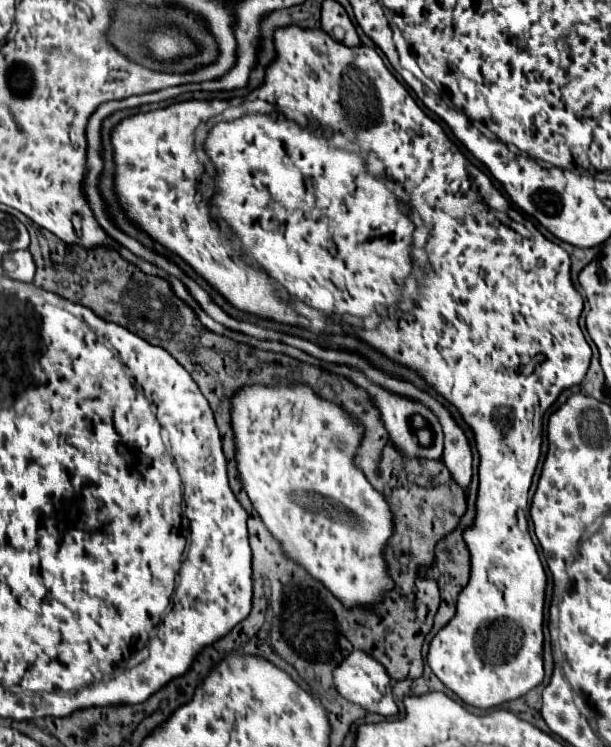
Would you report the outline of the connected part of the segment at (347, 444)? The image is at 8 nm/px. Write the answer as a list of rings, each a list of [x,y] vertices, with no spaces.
[[[253,385],[241,389],[233,397],[231,417],[239,477],[265,527],[283,543],[285,553],[319,579],[343,605],[355,607],[379,601],[393,585],[381,555],[381,549],[393,531],[393,517],[387,501],[353,465],[363,427],[351,415],[343,413],[339,405],[317,397],[307,385],[297,385],[293,389]]]

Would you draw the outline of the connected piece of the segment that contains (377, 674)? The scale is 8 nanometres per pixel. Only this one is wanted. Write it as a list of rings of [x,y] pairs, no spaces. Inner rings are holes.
[[[353,651],[349,653],[333,673],[333,685],[339,691],[339,695],[359,707],[363,707],[367,713],[379,713],[383,717],[391,717],[397,713],[397,705],[391,695],[391,679],[387,677],[387,671],[383,665],[379,665],[377,659],[373,659],[369,653]]]

